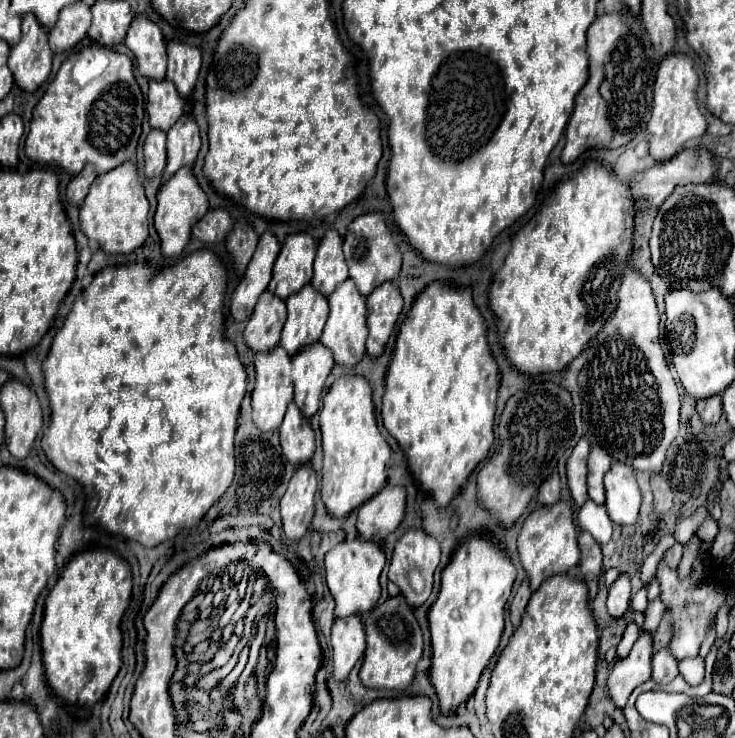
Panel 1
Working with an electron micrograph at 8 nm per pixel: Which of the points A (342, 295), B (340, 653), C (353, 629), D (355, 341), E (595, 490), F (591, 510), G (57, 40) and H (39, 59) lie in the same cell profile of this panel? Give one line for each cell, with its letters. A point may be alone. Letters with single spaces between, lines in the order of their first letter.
A D
B C
E
F
G
H

